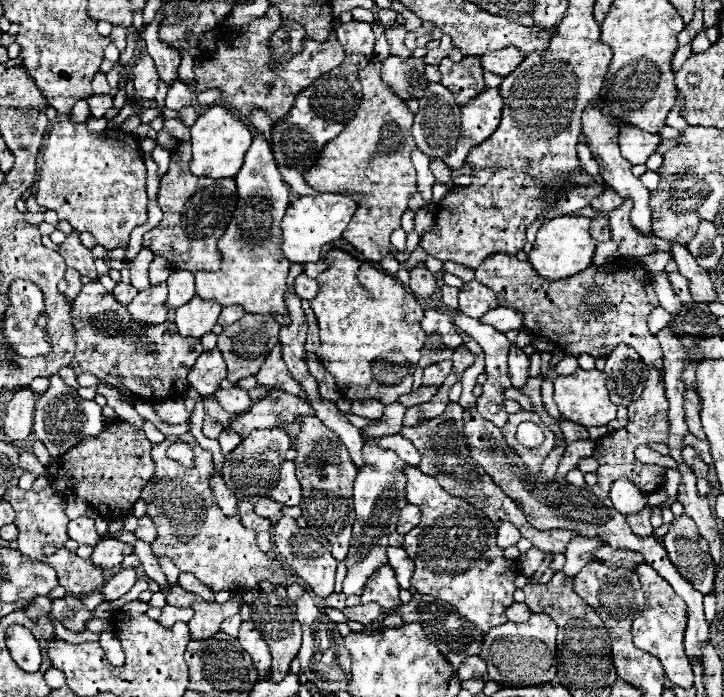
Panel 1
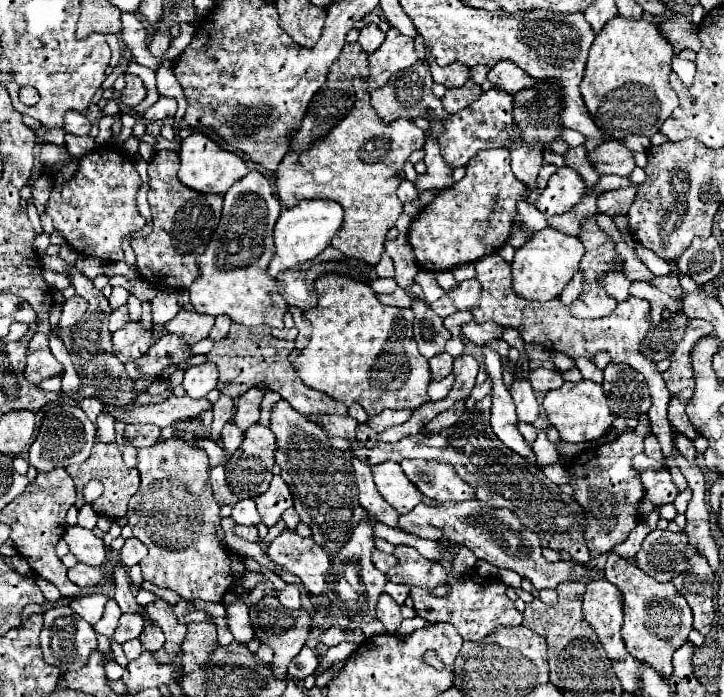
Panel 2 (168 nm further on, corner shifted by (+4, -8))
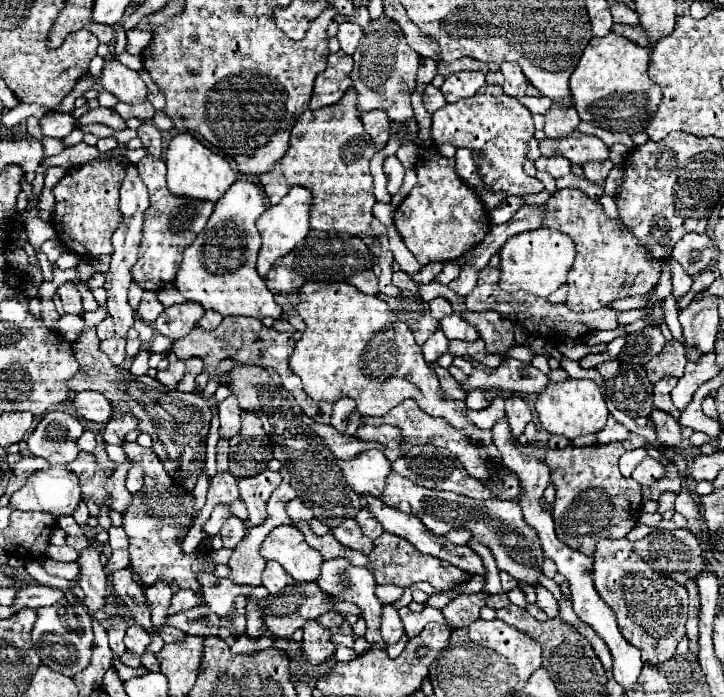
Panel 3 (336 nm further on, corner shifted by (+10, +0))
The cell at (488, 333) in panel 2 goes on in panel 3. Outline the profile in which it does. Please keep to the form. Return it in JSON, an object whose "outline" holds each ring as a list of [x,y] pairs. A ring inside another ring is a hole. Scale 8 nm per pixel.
{"outline":[[[458,313],[444,317],[440,321],[440,327],[450,341],[452,339],[462,339],[462,341],[476,341],[478,339],[478,331],[472,325],[468,325],[468,321],[464,321]]]}

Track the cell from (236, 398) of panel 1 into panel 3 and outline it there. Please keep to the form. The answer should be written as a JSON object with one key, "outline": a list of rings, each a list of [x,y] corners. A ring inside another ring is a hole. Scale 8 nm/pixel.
{"outline":[[[96,391],[76,393],[72,403],[76,407],[78,419],[92,421],[96,425],[104,425],[114,415],[114,409],[108,403],[108,399],[102,393],[96,393]]]}

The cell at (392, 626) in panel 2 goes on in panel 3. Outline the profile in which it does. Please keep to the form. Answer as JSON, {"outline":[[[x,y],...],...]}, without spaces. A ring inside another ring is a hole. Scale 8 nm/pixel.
{"outline":[[[384,605],[382,607],[382,627],[380,633],[384,637],[384,641],[388,645],[394,645],[402,639],[404,635],[404,627],[402,627],[402,619],[398,615],[398,611],[392,605]]]}

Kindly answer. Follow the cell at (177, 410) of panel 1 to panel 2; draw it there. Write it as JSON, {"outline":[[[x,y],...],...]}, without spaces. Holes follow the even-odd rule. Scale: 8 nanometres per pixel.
{"outline":[[[132,423],[132,425],[126,425],[124,435],[130,437],[132,445],[136,447],[154,447],[160,439],[160,427],[152,423],[146,423],[146,425]]]}

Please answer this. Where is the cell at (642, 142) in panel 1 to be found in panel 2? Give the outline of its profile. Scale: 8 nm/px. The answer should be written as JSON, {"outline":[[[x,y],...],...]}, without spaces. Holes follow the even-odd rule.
{"outline":[[[618,139],[602,143],[596,151],[588,153],[588,159],[592,161],[592,165],[596,167],[596,171],[600,175],[614,173],[614,175],[628,177],[634,171],[634,167],[636,167],[636,163],[634,163],[634,151],[628,149]]]}

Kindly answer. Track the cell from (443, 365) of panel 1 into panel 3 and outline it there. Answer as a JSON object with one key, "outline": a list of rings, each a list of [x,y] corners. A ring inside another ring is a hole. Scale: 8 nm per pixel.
{"outline":[[[438,329],[438,331],[422,345],[422,351],[424,351],[426,363],[436,361],[440,355],[444,355],[444,353],[448,351],[448,339],[446,339],[446,335],[442,333],[442,329]]]}

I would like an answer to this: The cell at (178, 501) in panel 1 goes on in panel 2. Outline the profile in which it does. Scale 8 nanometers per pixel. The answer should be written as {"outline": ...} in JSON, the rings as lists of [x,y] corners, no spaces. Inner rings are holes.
{"outline":[[[172,437],[154,447],[138,449],[137,468],[141,477],[140,489],[128,505],[128,525],[132,527],[134,537],[138,537],[148,547],[148,555],[140,561],[144,579],[158,587],[172,589],[188,601],[204,599],[220,603],[224,595],[222,577],[228,577],[230,585],[236,585],[244,577],[246,567],[244,559],[238,553],[228,551],[224,541],[218,537],[220,505],[214,499],[210,487],[210,465],[206,451],[184,439]],[[177,453],[181,454],[180,462],[167,462],[167,457],[173,458]]]}

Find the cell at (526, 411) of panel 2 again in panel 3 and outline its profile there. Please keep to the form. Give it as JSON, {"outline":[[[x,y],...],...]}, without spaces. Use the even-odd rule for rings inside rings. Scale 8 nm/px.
{"outline":[[[510,395],[506,399],[506,419],[508,419],[508,425],[512,429],[512,439],[518,439],[524,433],[524,427],[532,419],[532,413],[530,413],[526,401],[522,401],[516,395]]]}

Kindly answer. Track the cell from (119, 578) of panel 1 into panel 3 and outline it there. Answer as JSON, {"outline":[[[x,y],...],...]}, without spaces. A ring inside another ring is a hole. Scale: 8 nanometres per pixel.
{"outline":[[[26,585],[26,587],[20,587],[18,593],[16,593],[16,599],[14,599],[14,605],[12,609],[18,611],[22,607],[44,607],[44,605],[52,605],[56,601],[62,601],[64,599],[64,593],[60,589],[54,589],[54,587],[46,587],[46,585]]]}

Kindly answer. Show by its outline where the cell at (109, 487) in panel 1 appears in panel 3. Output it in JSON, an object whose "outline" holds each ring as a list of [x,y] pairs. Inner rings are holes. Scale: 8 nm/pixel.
{"outline":[[[80,453],[76,457],[76,461],[72,461],[70,471],[76,473],[76,477],[80,479],[80,487],[82,487],[82,497],[100,503],[108,503],[108,495],[106,495],[106,479],[110,477],[104,469],[98,467],[96,459],[92,453]]]}

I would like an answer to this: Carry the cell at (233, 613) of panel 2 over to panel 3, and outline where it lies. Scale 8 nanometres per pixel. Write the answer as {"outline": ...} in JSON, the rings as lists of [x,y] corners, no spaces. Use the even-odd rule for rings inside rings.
{"outline":[[[200,573],[198,583],[202,587],[202,595],[208,601],[208,607],[218,615],[218,617],[228,617],[234,599],[238,595],[254,597],[257,599],[266,598],[270,593],[264,586],[234,585],[230,579],[220,579],[214,573]]]}

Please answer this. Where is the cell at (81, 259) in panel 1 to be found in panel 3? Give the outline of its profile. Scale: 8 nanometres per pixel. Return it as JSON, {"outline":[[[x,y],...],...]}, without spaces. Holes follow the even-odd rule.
{"outline":[[[94,327],[84,329],[80,339],[72,343],[72,353],[78,359],[80,369],[68,381],[68,389],[72,393],[98,391],[114,405],[114,409],[118,409],[118,413],[122,411],[130,413],[132,417],[138,417],[138,429],[152,437],[152,451],[158,455],[168,475],[174,479],[178,489],[186,489],[186,493],[192,493],[200,469],[206,461],[206,437],[212,419],[212,409],[196,393],[172,391],[148,375],[134,377],[130,371],[114,369],[110,359],[100,351],[98,343],[100,341],[96,337]]]}

